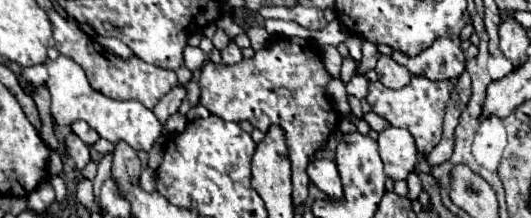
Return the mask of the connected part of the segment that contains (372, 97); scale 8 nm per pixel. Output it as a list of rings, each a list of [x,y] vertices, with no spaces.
[[[412,77],[412,81],[398,91],[384,87],[380,81],[374,81],[370,83],[366,101],[372,105],[372,111],[388,119],[390,125],[408,129],[416,141],[418,153],[428,155],[442,137],[442,117],[444,117],[446,101],[450,99],[452,89],[454,89],[452,81],[430,81],[426,77]]]

